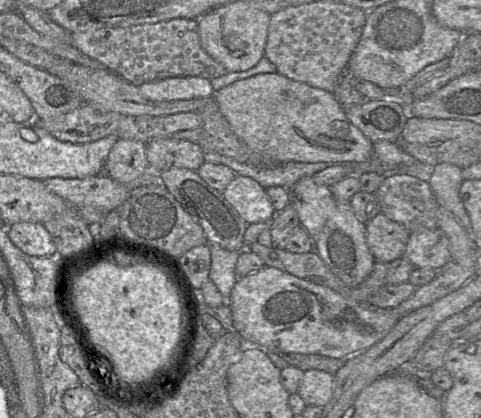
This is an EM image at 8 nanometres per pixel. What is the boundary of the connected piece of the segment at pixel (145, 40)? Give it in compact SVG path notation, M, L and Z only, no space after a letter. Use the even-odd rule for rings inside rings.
M171 19L155 24L106 27L70 33L70 44L137 87L170 77L195 76L210 81L227 74L224 66L203 50L196 19Z

